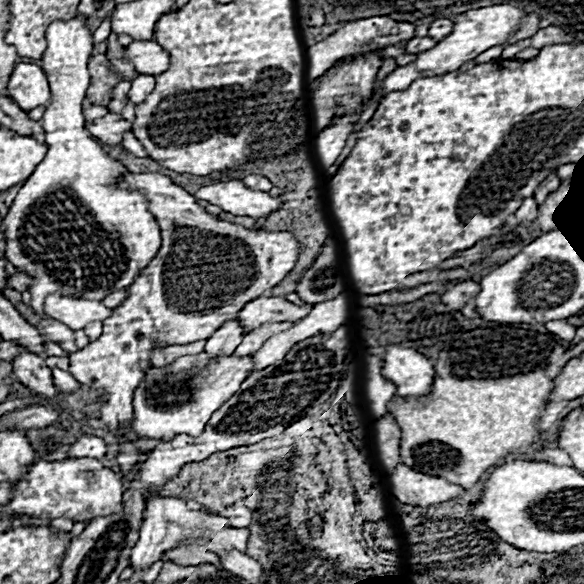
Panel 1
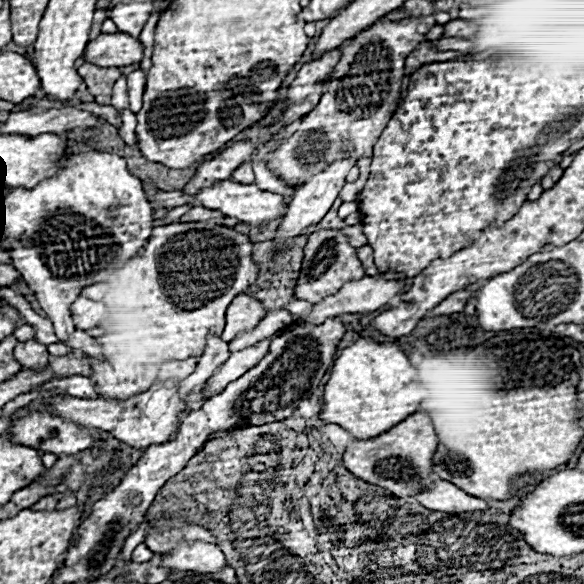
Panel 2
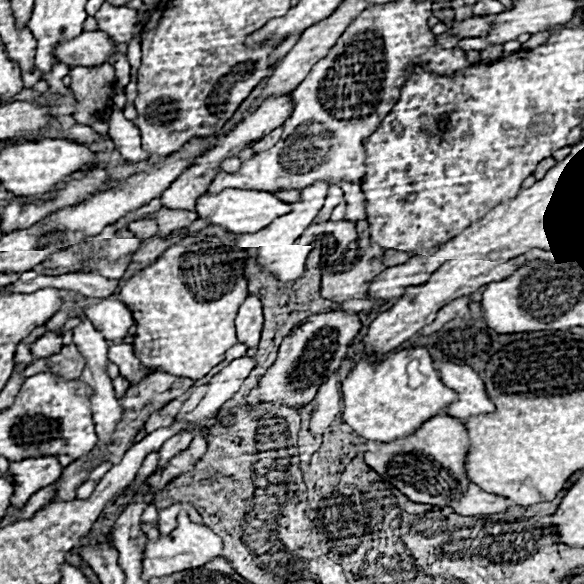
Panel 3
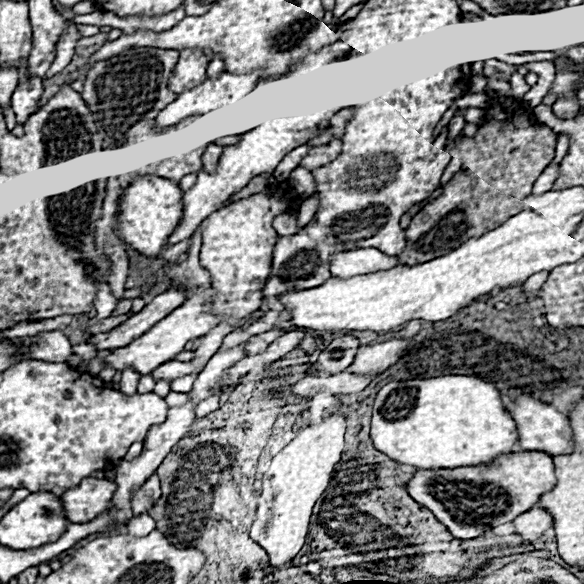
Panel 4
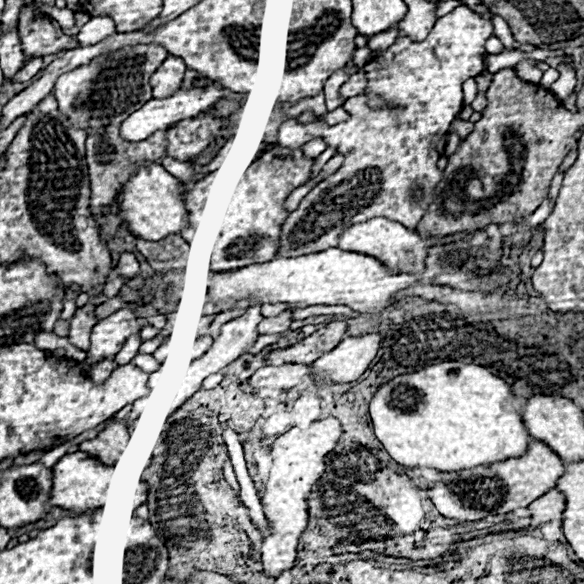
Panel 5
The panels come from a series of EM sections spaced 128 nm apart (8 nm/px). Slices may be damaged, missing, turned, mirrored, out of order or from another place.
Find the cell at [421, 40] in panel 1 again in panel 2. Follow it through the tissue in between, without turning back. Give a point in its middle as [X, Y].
[456, 29]

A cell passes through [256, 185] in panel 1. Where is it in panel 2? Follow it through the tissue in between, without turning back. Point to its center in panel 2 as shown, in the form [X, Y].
[244, 174]

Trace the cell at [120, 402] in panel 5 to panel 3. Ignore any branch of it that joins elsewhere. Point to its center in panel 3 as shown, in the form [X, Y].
[52, 417]

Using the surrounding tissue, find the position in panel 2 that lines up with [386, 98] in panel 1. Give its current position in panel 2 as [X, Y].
[409, 87]

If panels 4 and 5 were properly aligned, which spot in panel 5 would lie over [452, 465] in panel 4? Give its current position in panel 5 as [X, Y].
[451, 456]

